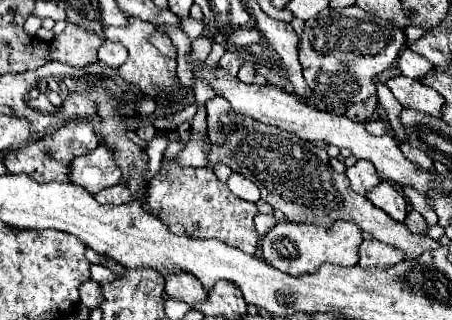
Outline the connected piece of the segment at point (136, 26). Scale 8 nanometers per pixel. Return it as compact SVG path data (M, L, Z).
M130 18L130 24L128 26L122 26L122 28L116 28L116 26L108 26L104 30L104 36L106 40L110 42L120 42L128 48L130 56L128 60L118 68L118 74L124 82L128 84L134 84L144 96L150 96L154 98L156 102L166 102L168 98L172 98L176 92L178 92L178 78L176 78L176 62L174 60L168 60L164 58L150 42L150 34L156 30L154 24L150 22L144 22L140 18Z

